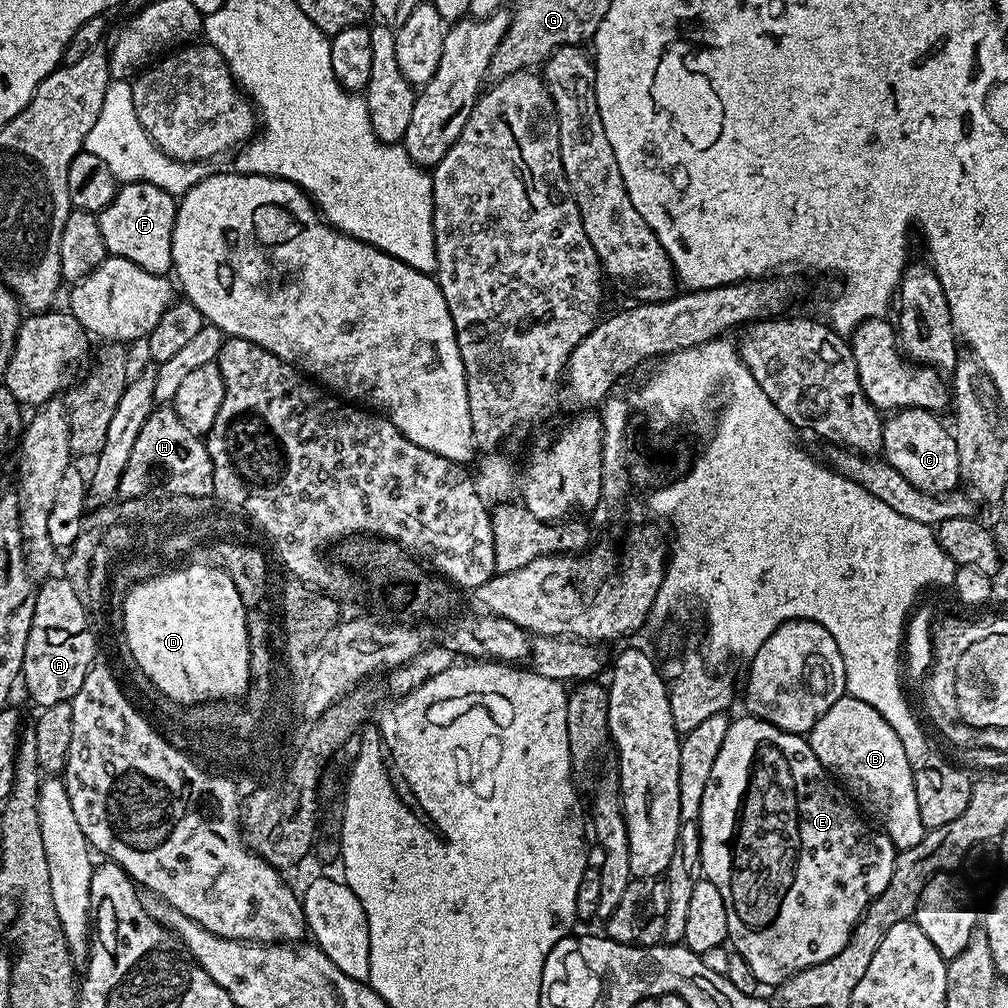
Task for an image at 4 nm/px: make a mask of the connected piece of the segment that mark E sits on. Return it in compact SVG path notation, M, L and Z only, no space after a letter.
M744 714L741 720L733 719L729 723L726 739L722 742L722 750L718 750L718 759L714 761L714 767L710 769L710 778L706 782L706 794L702 794L698 821L700 867L706 879L714 882L714 886L718 886L718 891L722 893L722 902L726 902L726 922L731 947L736 954L741 955L749 963L754 978L761 985L779 986L798 970L834 958L834 954L838 954L838 950L846 946L846 942L852 936L854 926L860 921L868 905L874 898L878 898L878 894L882 894L882 890L886 890L886 882L890 882L890 874L894 874L894 862L898 849L892 845L890 838L883 830L871 832L868 829L869 821L867 819L864 821L863 818L865 819L858 811L857 805L850 799L849 793L824 769L822 762L818 762L814 750L803 735L782 730L768 720L757 720L751 714Z

